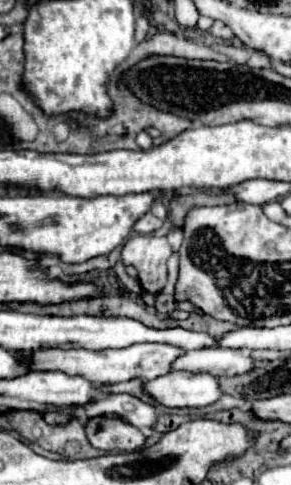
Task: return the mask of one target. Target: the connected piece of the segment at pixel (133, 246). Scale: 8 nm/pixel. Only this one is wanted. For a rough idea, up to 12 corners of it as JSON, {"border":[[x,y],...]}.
{"border":[[135,235],[123,243],[147,293],[167,283],[165,237]]}

